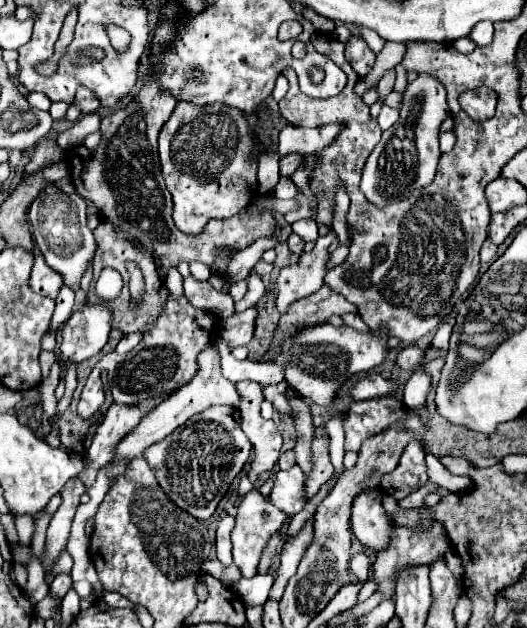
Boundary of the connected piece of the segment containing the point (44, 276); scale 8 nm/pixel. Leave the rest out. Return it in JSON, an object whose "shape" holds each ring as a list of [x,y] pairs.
{"shape":[[[41,254],[35,258],[29,284],[31,284],[33,292],[37,292],[41,296],[49,296],[49,298],[57,298],[59,290],[63,288],[61,276],[57,272],[53,272],[53,268],[49,268],[45,264],[45,260],[43,260]]]}

